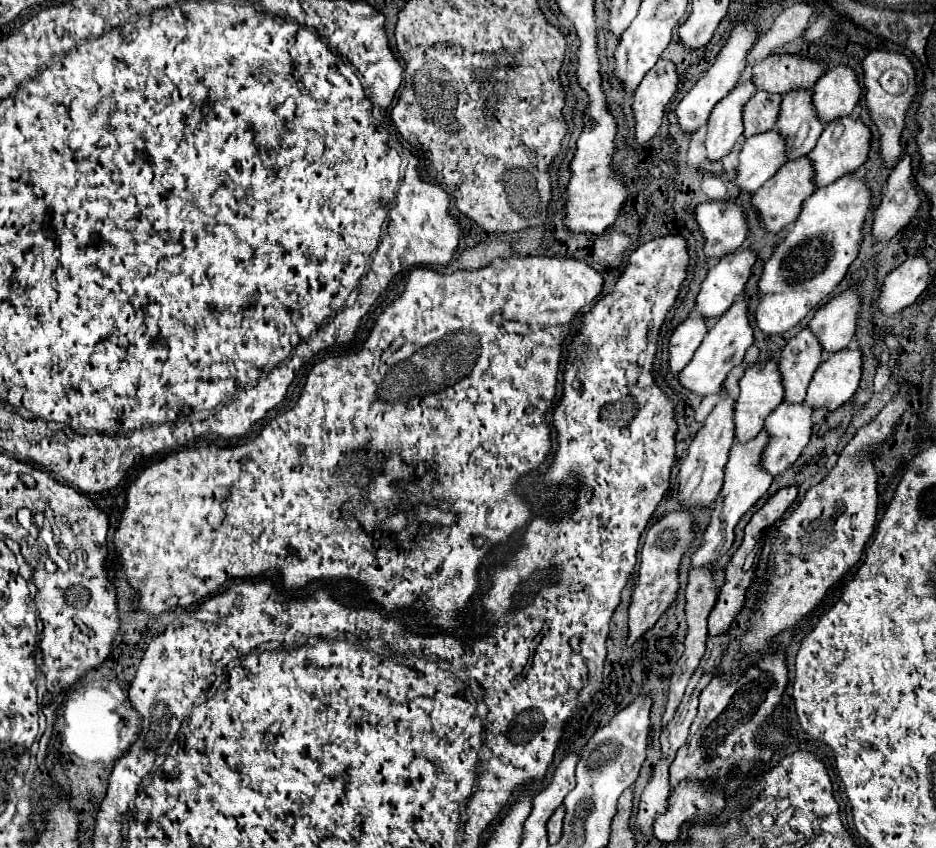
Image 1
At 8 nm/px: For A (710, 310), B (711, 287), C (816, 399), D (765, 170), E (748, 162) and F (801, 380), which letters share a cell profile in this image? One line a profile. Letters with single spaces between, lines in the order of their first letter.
A B
C
D E
F

